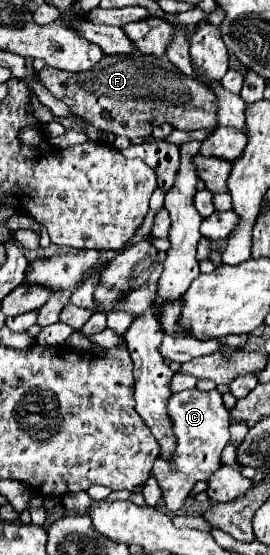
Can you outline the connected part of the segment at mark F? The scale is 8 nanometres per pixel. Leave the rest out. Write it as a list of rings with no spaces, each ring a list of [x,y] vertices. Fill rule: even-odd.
[[[139,52],[103,56],[93,70],[81,74],[45,66],[39,72],[39,80],[55,98],[63,100],[75,116],[129,140],[147,138],[151,128],[163,122],[179,130],[213,130],[217,126],[215,92],[181,74],[165,56],[143,56]]]

